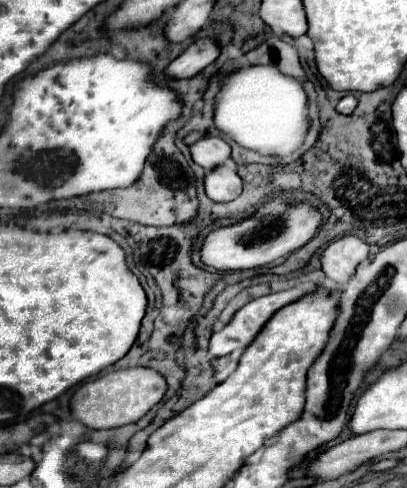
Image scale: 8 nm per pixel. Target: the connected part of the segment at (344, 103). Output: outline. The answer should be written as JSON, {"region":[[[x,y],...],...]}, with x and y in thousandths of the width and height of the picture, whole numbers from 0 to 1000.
{"region":[[[850,195],[850,199],[840,199],[840,203],[830,207],[826,227],[840,232],[840,236],[860,236],[860,232],[875,223],[875,215],[880,215],[880,203],[875,203],[870,195]]]}

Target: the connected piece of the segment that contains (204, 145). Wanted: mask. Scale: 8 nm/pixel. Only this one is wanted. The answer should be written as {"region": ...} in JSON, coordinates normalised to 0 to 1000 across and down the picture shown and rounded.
{"region":[[[506,277],[467,297],[467,318],[477,334],[501,342],[506,350],[565,330],[565,297],[545,281]]]}

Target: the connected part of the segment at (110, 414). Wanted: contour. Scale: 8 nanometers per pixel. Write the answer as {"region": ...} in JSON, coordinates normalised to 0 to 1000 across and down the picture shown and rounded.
{"region":[[[324,752],[275,764],[256,764],[226,781],[201,785],[172,818],[172,850],[182,863],[221,879],[280,879],[314,867],[334,867],[349,850],[364,846],[408,805],[408,781],[378,756]]]}

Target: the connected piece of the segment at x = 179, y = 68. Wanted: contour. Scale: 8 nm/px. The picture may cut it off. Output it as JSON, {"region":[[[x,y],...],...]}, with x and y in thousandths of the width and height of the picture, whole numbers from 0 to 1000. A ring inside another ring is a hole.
{"region":[[[491,80],[472,88],[447,113],[437,113],[403,141],[403,154],[418,162],[467,162],[486,154],[536,117],[536,92],[526,80]]]}

